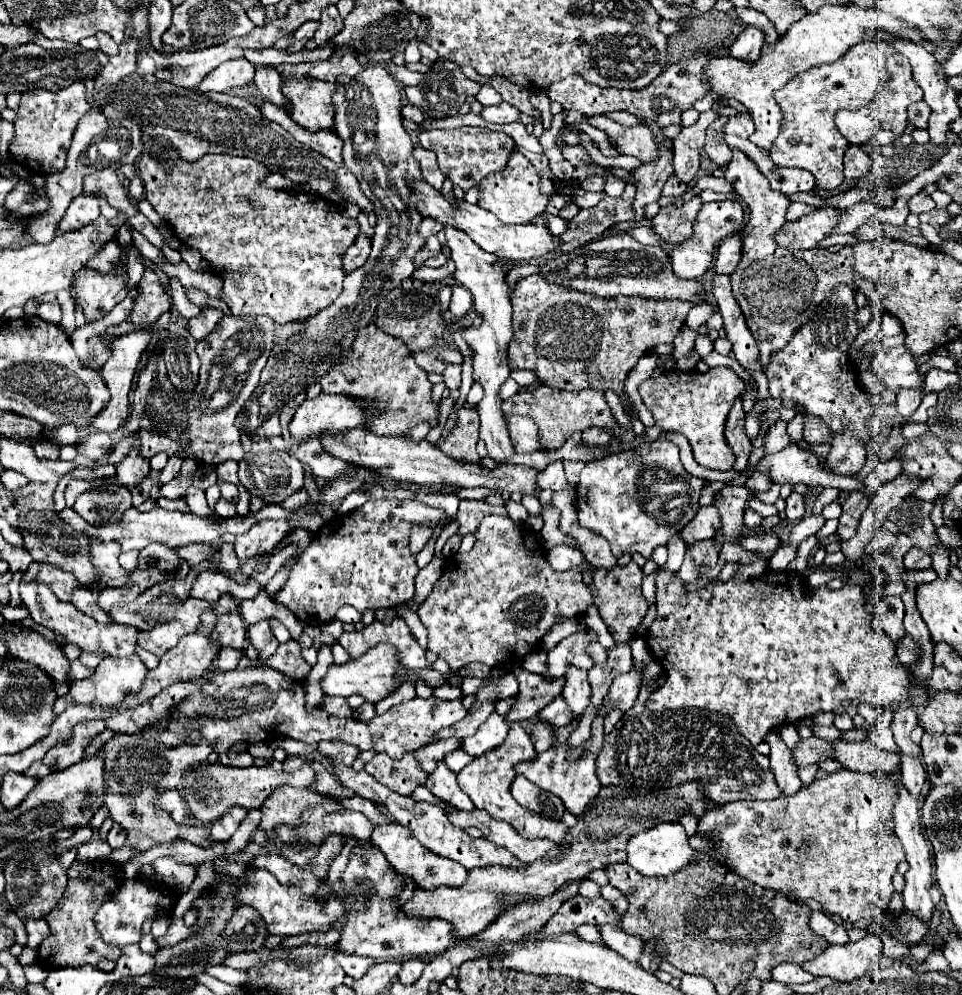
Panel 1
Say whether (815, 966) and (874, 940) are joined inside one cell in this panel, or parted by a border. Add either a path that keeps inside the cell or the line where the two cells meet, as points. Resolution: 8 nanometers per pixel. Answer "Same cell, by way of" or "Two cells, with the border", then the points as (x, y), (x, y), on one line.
Same cell, by way of (856, 960)

